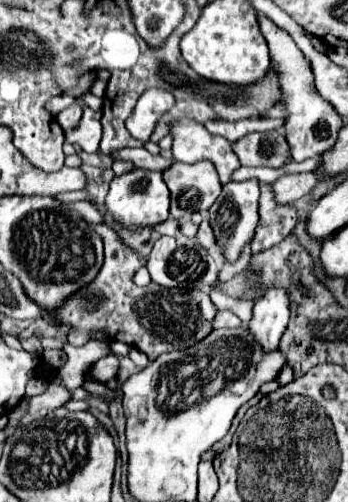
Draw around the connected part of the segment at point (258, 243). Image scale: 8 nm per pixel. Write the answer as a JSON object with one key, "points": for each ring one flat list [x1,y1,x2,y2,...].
{"points":[[262,183,260,195,260,223,250,243,252,253,260,253,286,239,296,225,296,209,292,205,278,205,272,199,270,185]]}

